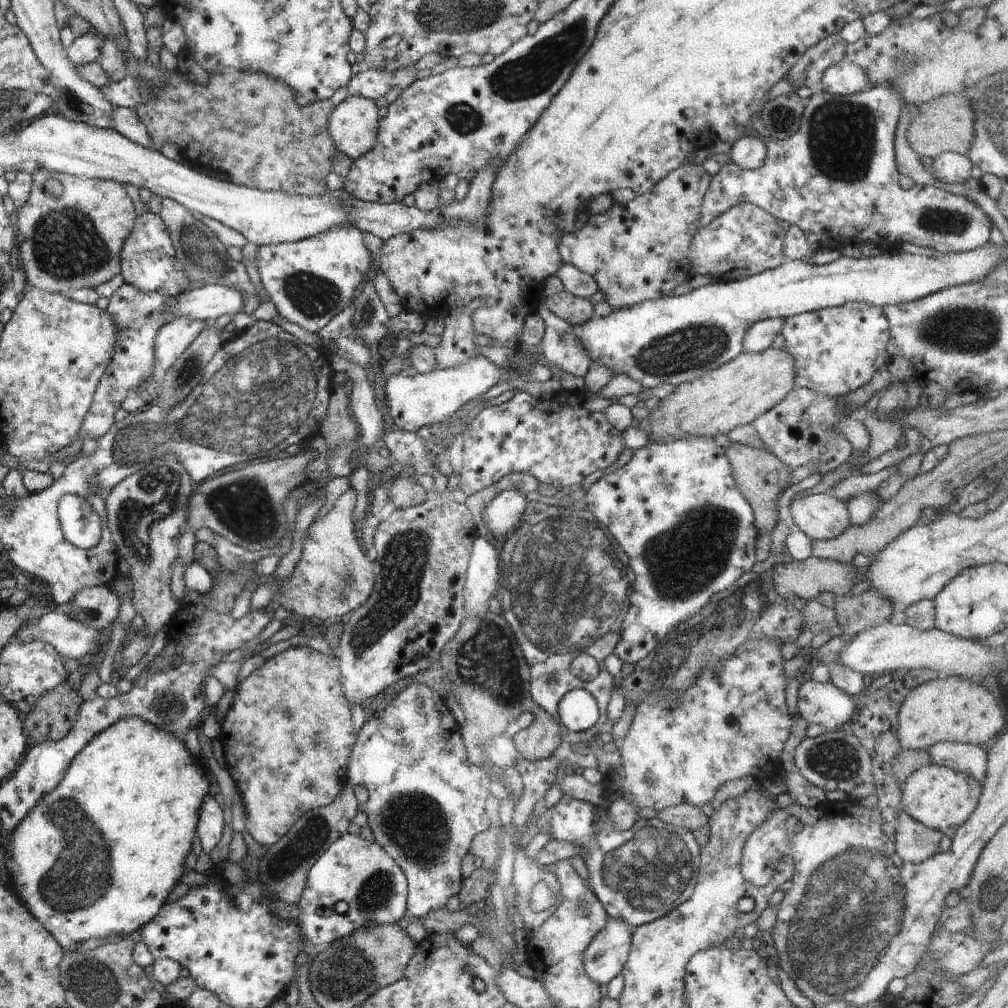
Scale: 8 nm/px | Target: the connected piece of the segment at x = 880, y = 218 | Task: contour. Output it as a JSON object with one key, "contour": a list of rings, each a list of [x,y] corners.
{"contour":[[[874,84],[851,95],[828,94],[826,91],[812,94],[802,113],[798,132],[781,141],[772,136],[761,137],[767,148],[767,157],[760,169],[742,170],[731,162],[711,176],[696,226],[702,228],[735,204],[746,202],[801,228],[806,240],[818,251],[840,249],[849,243],[857,246],[866,241],[876,243],[887,240],[881,237],[888,236],[901,245],[908,242],[926,246],[935,254],[966,253],[981,248],[990,240],[993,222],[973,200],[936,186],[915,184],[910,190],[900,186],[895,132],[904,104],[902,94],[888,84]]]}

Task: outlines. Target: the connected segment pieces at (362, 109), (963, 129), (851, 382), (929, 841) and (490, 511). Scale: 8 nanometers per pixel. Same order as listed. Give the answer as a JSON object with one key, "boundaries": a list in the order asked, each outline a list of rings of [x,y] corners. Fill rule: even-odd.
{"boundaries":[[[[348,95],[330,114],[328,130],[338,151],[353,161],[374,148],[381,117],[370,98]]],[[[944,94],[938,100],[924,102],[918,109],[919,114],[906,130],[906,140],[916,154],[933,159],[948,151],[967,155],[974,140],[975,124],[973,108],[964,94]]],[[[846,302],[842,306],[800,313],[784,319],[783,349],[794,358],[794,387],[844,397],[868,384],[881,366],[890,362],[886,350],[890,340],[889,322],[882,307],[866,302]]],[[[902,811],[893,838],[895,850],[904,862],[919,863],[939,852],[942,836],[942,831],[924,826]]],[[[518,490],[499,492],[482,510],[482,520],[490,532],[490,539],[511,535],[521,524],[526,510],[526,497]]]]}

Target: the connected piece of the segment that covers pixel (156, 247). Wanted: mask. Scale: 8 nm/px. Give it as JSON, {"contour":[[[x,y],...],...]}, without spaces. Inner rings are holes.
{"contour":[[[140,211],[137,226],[121,250],[121,275],[126,283],[138,290],[158,292],[167,297],[180,295],[190,286],[190,278],[176,258],[170,234],[159,214]]]}

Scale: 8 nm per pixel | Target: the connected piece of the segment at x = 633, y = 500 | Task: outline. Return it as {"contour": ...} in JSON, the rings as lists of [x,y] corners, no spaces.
{"contour":[[[687,437],[680,440],[666,441],[664,443],[649,442],[646,446],[635,450],[631,460],[610,472],[603,474],[602,477],[590,486],[590,489],[585,492],[584,501],[586,508],[590,511],[598,522],[613,536],[613,543],[618,544],[623,550],[624,555],[629,558],[629,566],[635,574],[632,594],[630,594],[630,606],[624,622],[622,622],[622,632],[620,632],[620,640],[614,648],[614,654],[629,664],[636,664],[643,658],[646,658],[656,646],[676,626],[690,618],[692,614],[696,614],[708,600],[715,594],[726,592],[730,586],[734,586],[734,582],[745,572],[750,572],[752,566],[756,564],[754,542],[759,536],[759,532],[755,527],[755,518],[753,508],[742,492],[739,490],[734,474],[732,474],[731,464],[725,454],[725,449],[718,446],[713,437]]]}

